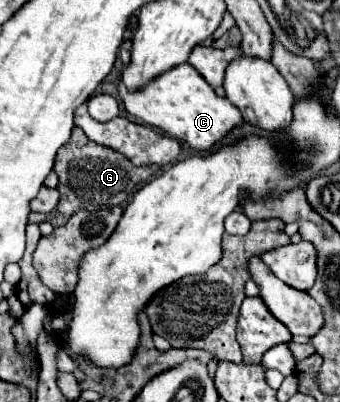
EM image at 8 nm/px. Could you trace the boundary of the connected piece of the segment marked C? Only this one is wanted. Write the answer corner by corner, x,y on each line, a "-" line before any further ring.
181,64
179,68
165,72
135,94
127,92
125,86
119,84
119,94
131,116
187,142
193,150
211,150
235,126
243,124
241,112
227,98
219,98
191,64

